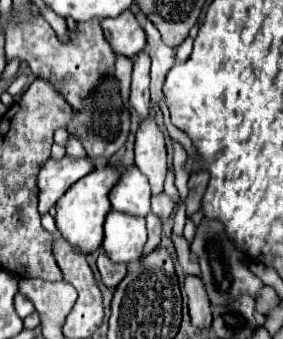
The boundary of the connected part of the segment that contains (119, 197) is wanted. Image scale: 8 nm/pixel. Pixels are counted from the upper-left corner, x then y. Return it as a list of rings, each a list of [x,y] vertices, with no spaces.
[[[133,166],[127,174],[123,174],[117,186],[109,194],[113,210],[131,216],[147,216],[147,212],[151,212],[149,198],[151,198],[149,182],[139,172],[137,166]]]

